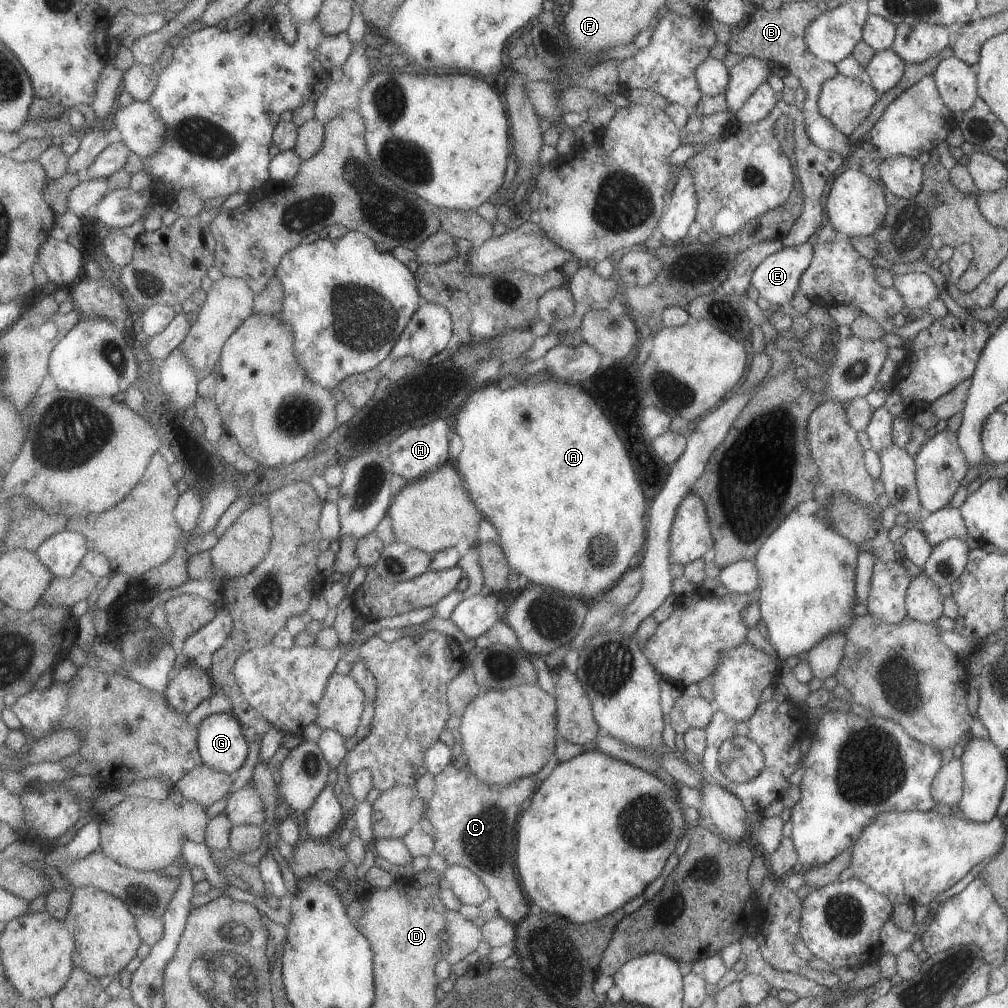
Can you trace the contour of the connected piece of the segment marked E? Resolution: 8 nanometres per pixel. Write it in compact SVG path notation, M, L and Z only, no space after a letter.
M803 243L781 247L781 250L766 256L753 269L750 284L771 303L771 306L788 306L798 288L798 278L809 266L813 246Z

